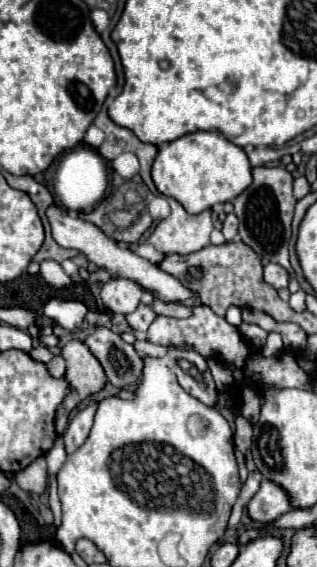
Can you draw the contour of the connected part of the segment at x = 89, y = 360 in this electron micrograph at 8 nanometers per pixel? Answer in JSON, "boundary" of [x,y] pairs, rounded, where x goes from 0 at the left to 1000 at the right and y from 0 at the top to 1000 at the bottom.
{"boundary":[[[227,598],[221,605],[208,605],[196,612],[196,630],[208,633],[208,668],[227,679],[227,690],[202,704],[177,732],[183,767],[196,767],[196,760],[208,757],[208,732],[221,732],[271,700],[309,693],[334,679],[334,658],[315,637],[259,601]]]}

